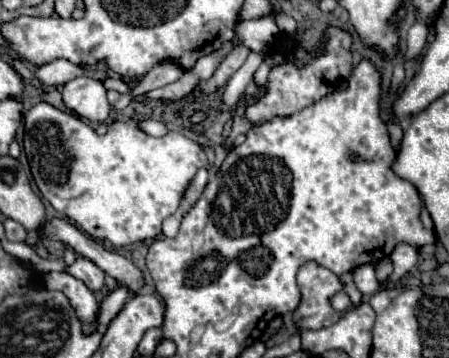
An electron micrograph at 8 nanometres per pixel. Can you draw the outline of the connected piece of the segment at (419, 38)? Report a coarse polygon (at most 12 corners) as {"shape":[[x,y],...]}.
{"shape":[[416,21],[407,33],[406,60],[417,59],[428,35]]}

